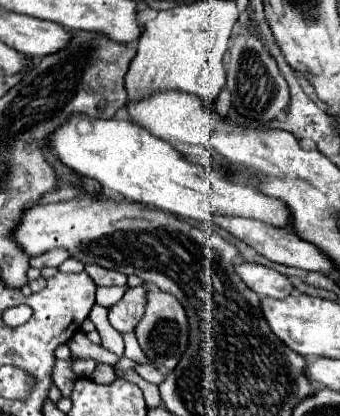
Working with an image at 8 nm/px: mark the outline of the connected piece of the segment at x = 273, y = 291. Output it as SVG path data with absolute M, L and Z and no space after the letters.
M241 262L235 266L235 270L237 270L237 274L241 274L245 284L261 296L279 300L279 298L287 298L295 290L295 286L291 284L291 280L287 276L283 276L277 270L267 268L267 266Z

